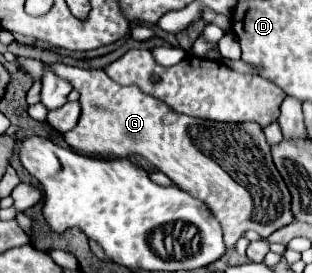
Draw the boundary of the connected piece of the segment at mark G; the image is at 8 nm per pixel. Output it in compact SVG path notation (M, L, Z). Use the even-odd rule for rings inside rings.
M18 57L16 63L24 75L32 77L32 81L40 81L44 71L50 69L80 93L82 115L78 125L64 133L64 139L72 149L92 157L144 155L180 189L210 207L222 225L228 249L232 249L248 229L266 239L276 229L294 221L288 187L272 163L270 145L258 123L220 123L176 113L164 105L164 101L144 93L136 85L118 85L100 69L80 69L64 63L46 65L26 57ZM254 207L260 215L254 215Z

